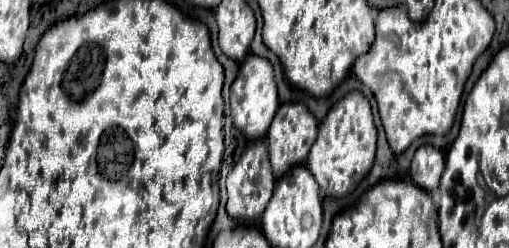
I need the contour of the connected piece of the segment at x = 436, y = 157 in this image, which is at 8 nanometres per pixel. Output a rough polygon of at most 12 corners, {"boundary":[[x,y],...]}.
{"boundary":[[422,145],[412,159],[410,177],[420,189],[440,183],[444,153]]}

